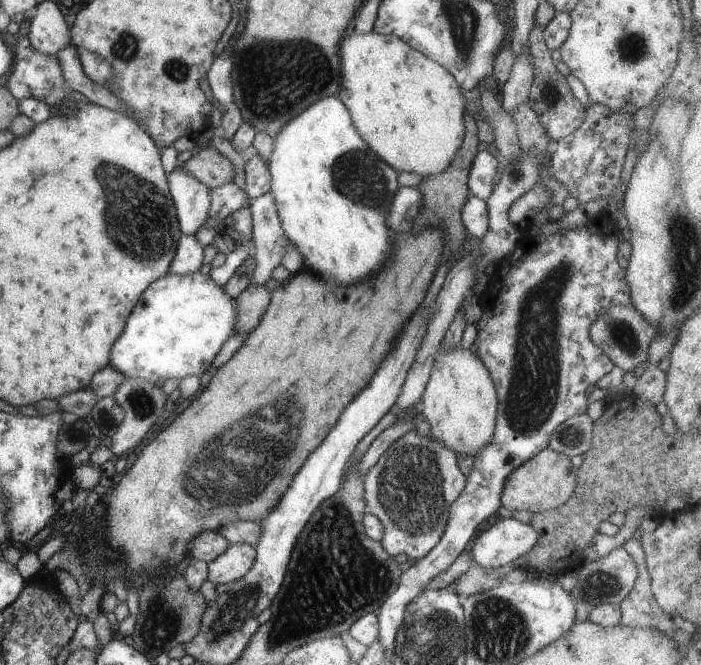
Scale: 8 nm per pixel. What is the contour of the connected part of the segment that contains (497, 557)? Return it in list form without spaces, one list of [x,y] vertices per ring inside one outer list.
[[[500,518],[484,532],[478,532],[468,545],[472,563],[483,568],[511,565],[513,560],[531,550],[537,542],[537,532],[529,523],[513,518]]]

